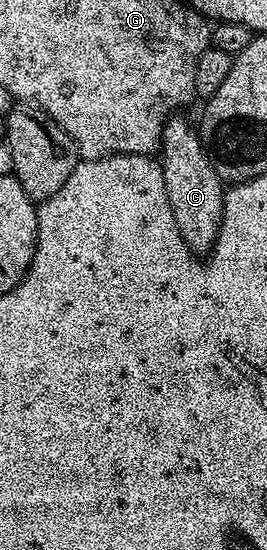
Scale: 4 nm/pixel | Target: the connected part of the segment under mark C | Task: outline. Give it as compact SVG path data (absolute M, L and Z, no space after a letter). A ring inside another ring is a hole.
M173 114L165 122L163 152L162 167L166 182L166 198L170 202L174 222L193 253L211 253L224 217L225 181L221 180L220 175L214 170L193 121L191 124L184 114Z

